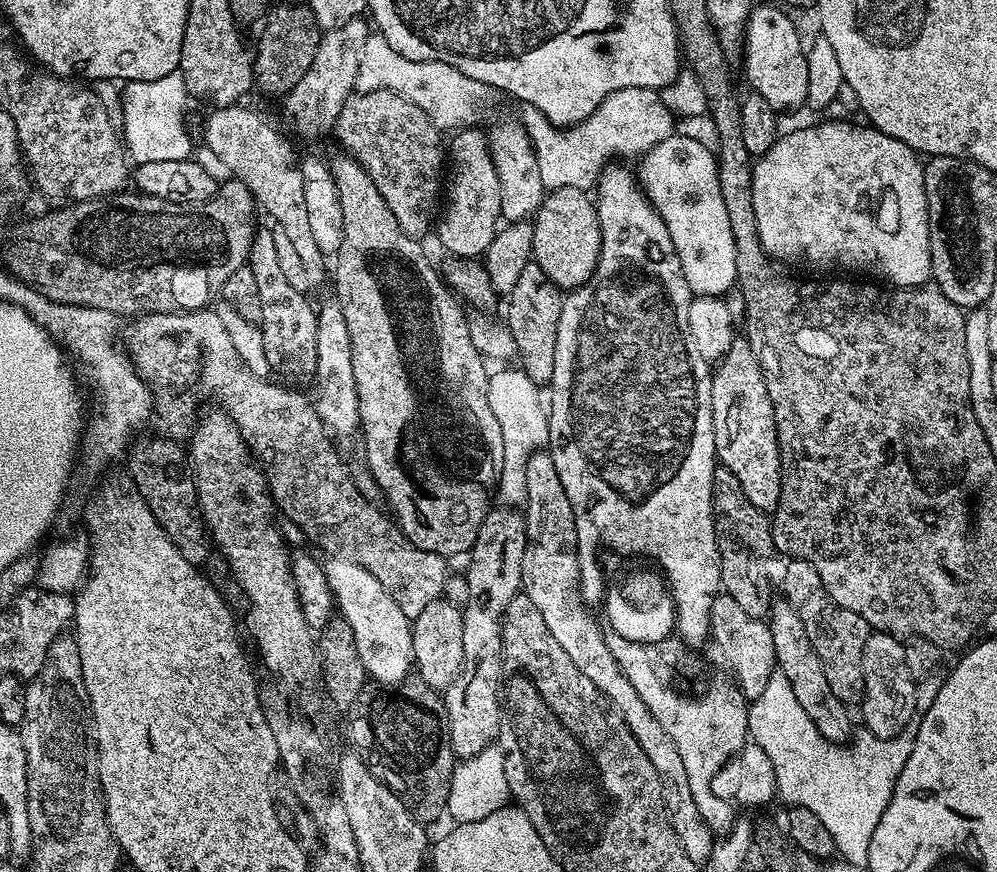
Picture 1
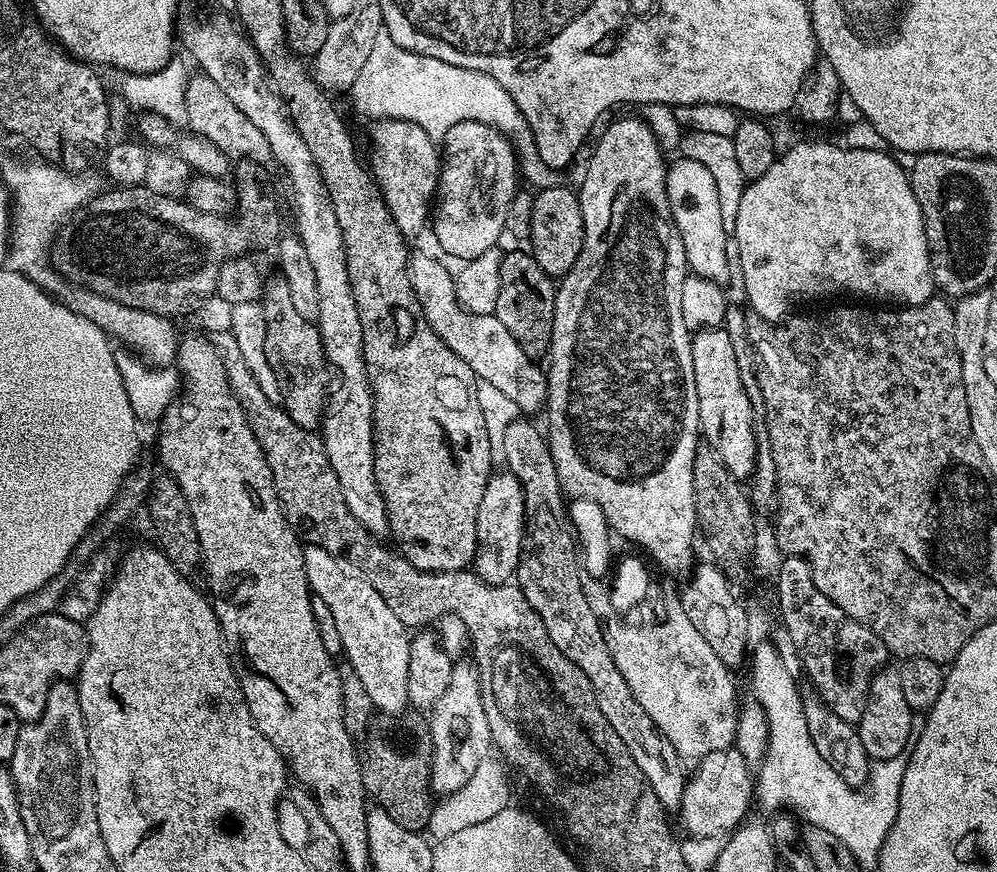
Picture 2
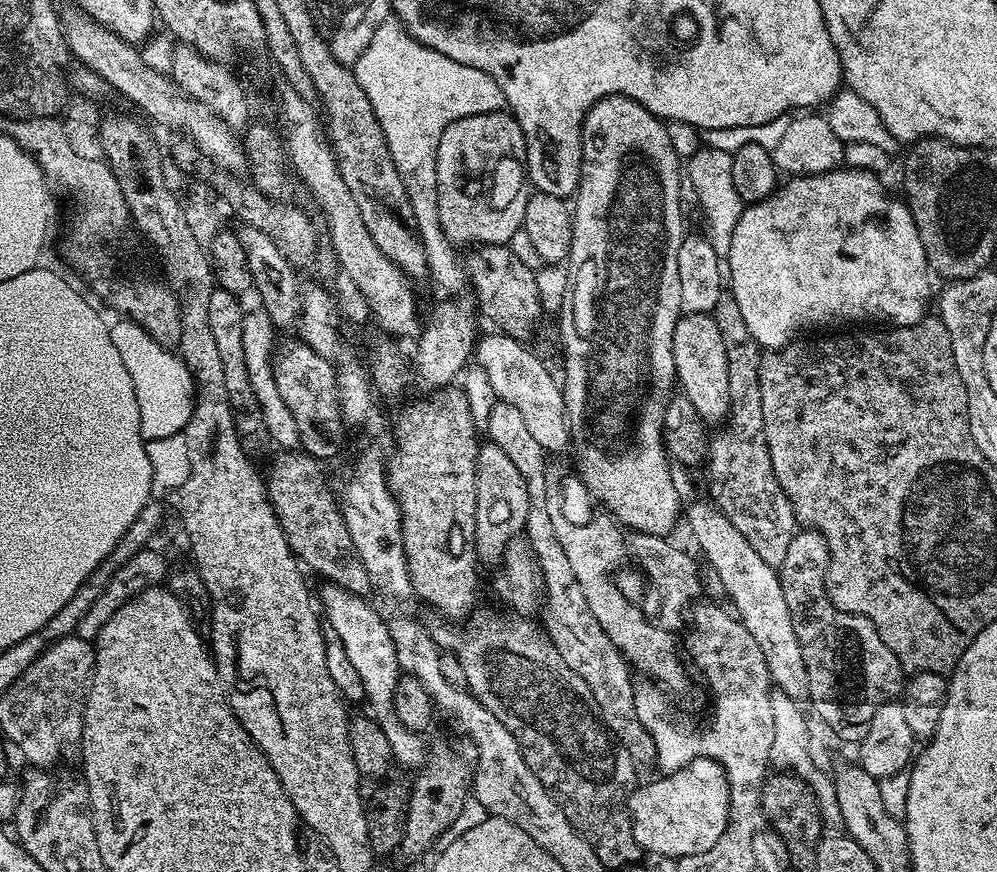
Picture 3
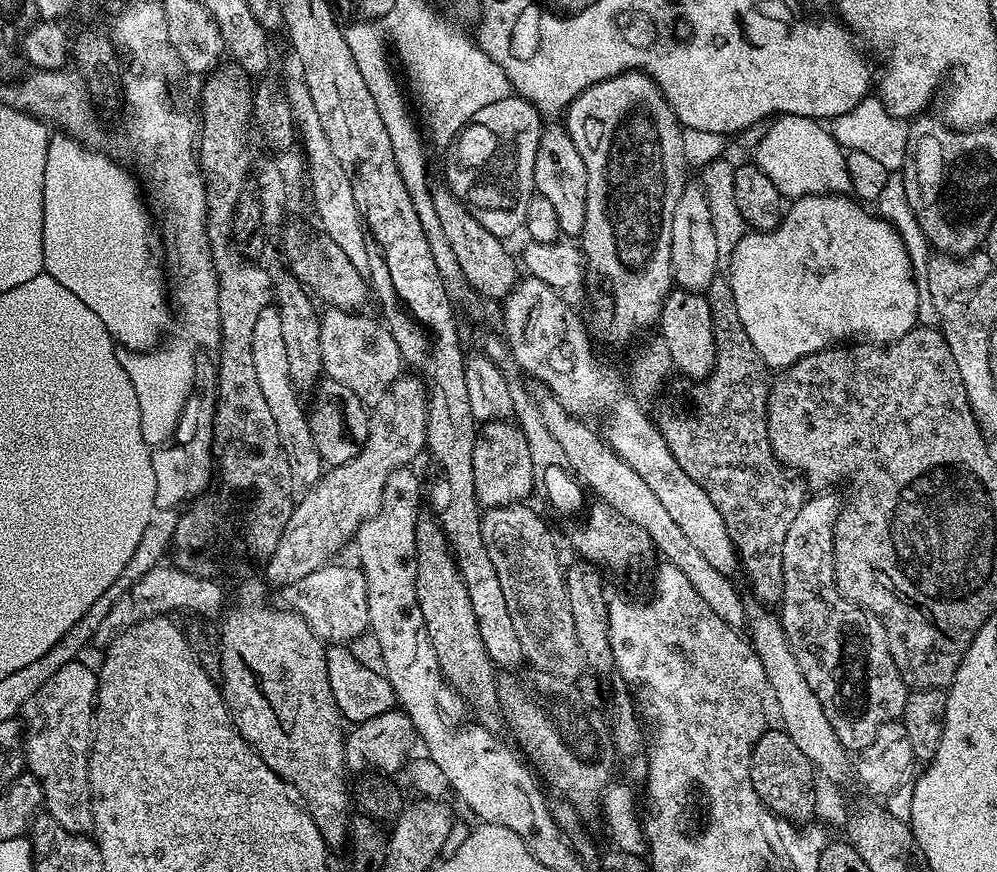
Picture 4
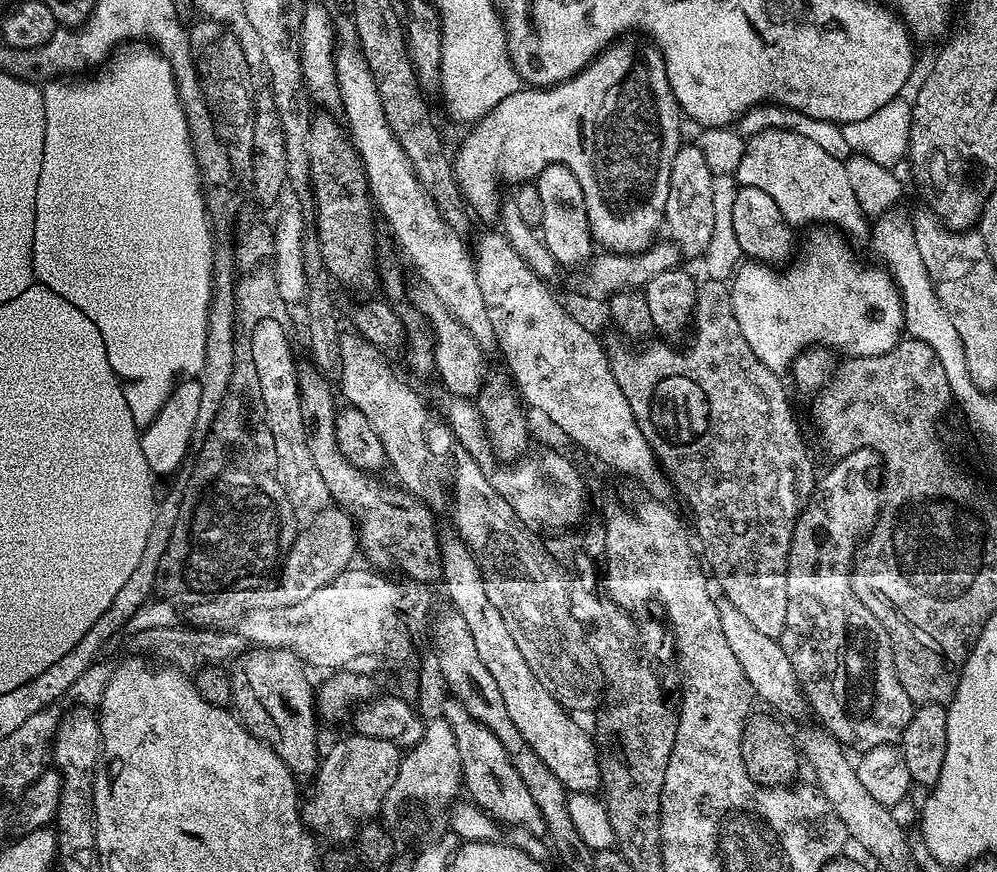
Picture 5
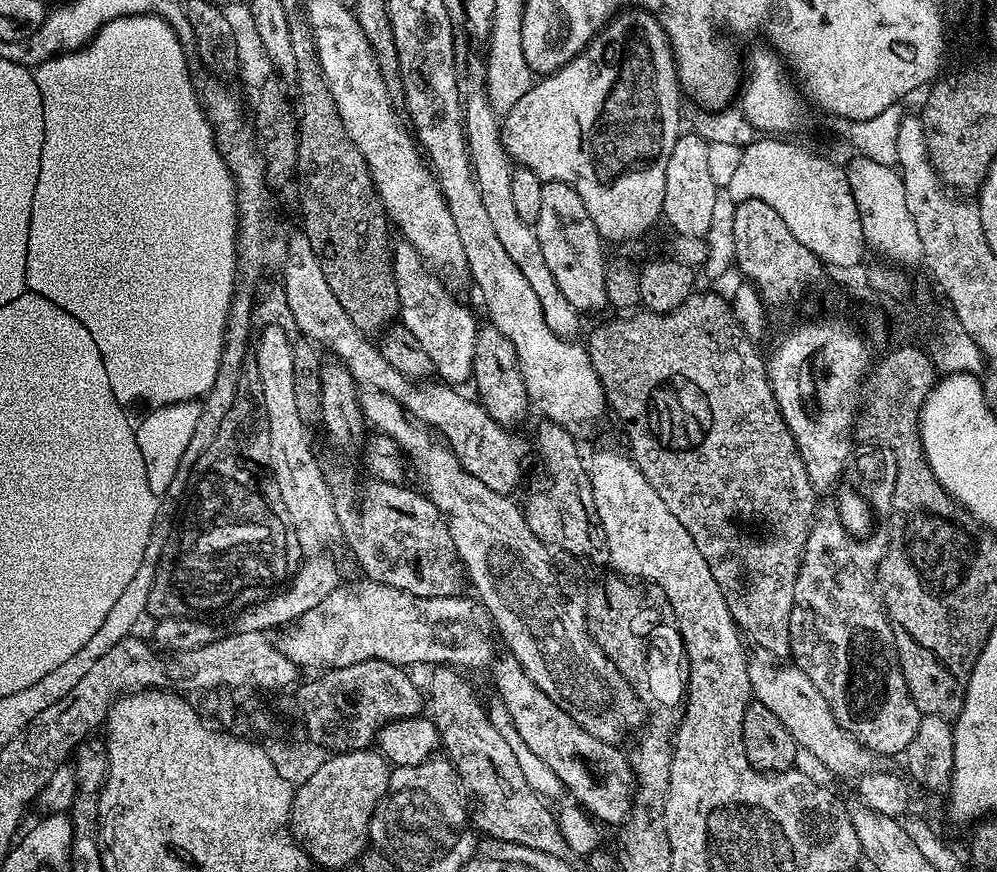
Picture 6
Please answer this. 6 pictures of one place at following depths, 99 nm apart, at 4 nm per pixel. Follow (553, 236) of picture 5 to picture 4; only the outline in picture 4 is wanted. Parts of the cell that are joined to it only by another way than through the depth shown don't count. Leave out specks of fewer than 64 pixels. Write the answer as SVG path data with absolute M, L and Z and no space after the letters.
M563 127L540 132L540 143L536 146L530 167L534 172L535 191L554 206L561 233L568 238L579 237L586 222L586 166L582 162L582 154L578 154Z

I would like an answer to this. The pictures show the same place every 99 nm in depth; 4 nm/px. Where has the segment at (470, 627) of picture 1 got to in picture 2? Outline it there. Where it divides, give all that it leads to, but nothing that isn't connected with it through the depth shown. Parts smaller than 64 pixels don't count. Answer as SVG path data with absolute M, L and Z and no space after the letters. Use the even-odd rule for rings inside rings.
M507 470L493 471L492 476L486 482L486 488L482 490L482 502L478 502L478 518L476 519L476 558L474 561L474 571L476 575L482 577L487 584L506 584L515 577L516 568L520 565L520 551L524 541L524 491L518 482L518 478L513 472ZM457 659L453 663L450 686L446 686L442 698L434 702L429 716L432 717L427 717L426 723L432 735L431 789L437 797L445 798L466 785L478 764L489 759L494 748L490 722L480 693L480 675L471 659Z

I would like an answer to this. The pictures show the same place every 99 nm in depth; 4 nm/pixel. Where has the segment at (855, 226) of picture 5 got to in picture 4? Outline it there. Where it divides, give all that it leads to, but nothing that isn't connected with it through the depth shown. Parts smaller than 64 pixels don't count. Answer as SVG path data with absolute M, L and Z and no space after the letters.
M782 114L767 128L755 146L754 162L783 197L793 200L803 196L843 195L851 191L847 153L821 121Z

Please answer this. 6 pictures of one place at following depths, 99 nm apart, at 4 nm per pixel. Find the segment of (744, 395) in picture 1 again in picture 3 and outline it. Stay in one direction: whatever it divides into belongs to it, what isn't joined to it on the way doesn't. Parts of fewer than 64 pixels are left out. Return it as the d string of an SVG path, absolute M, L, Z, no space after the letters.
M707 312L681 315L674 326L674 366L679 391L692 403L694 410L698 410L705 425L723 425L728 419L732 399L726 342L722 342L722 330L718 330L715 315Z

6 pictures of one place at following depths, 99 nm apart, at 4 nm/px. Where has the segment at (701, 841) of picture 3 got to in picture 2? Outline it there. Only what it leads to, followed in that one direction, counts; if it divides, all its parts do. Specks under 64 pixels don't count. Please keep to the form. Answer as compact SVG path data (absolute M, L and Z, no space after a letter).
M734 747L717 750L695 765L696 773L687 777L678 809L680 820L692 838L719 836L733 831L745 819L744 811L754 798L754 776L748 761Z

